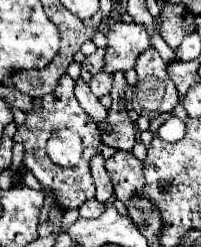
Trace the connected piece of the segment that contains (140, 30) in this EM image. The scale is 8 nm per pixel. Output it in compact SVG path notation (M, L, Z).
M118 21L108 29L106 45L106 71L128 71L134 67L138 55L150 49L150 37L146 25Z

